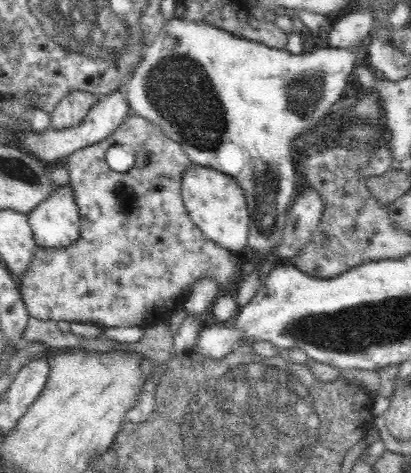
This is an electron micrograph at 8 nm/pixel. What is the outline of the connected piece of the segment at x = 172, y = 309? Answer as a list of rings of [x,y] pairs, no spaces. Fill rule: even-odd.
[[[131,113],[124,118],[119,125],[112,134],[108,135],[105,139],[100,139],[100,142],[92,143],[87,147],[82,147],[80,150],[72,152],[70,156],[67,156],[67,162],[63,165],[69,174],[69,184],[70,187],[72,187],[72,193],[74,193],[76,203],[78,203],[79,206],[80,234],[76,241],[65,247],[54,248],[36,245],[32,260],[29,262],[29,267],[27,270],[24,270],[24,274],[20,280],[18,280],[21,297],[28,309],[28,314],[33,319],[56,322],[66,320],[70,323],[88,323],[108,328],[145,326],[154,324],[155,322],[161,322],[168,318],[168,316],[174,315],[189,296],[191,286],[202,275],[212,277],[214,281],[218,282],[218,286],[220,286],[222,290],[230,286],[230,284],[240,282],[240,276],[238,276],[238,272],[240,272],[240,262],[238,262],[240,254],[232,252],[210,240],[198,226],[192,222],[188,211],[185,209],[185,204],[181,197],[181,176],[184,170],[193,164],[187,152],[176,141],[172,141],[172,139],[164,135],[160,127],[156,127],[154,122],[146,120],[144,117]],[[116,144],[130,147],[136,152],[136,162],[134,162],[134,166],[132,166],[128,172],[116,172],[112,170],[105,161],[105,154],[108,152],[108,148],[110,148],[110,146],[116,146]]]

